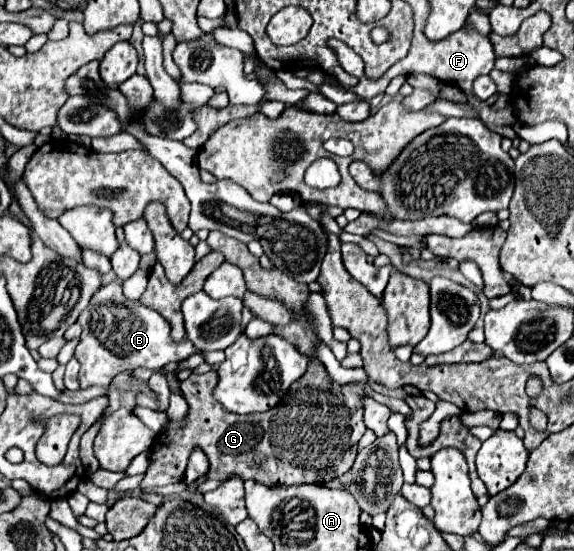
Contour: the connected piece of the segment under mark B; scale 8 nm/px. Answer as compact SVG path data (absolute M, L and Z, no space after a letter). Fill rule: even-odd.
M117 281L99 287L89 305L77 317L77 323L83 327L83 333L75 347L75 359L81 365L81 389L93 385L109 385L113 377L123 371L135 371L139 367L157 371L167 363L179 363L195 355L195 347L189 339L171 339L169 323L157 311L145 307L139 301L127 299Z

